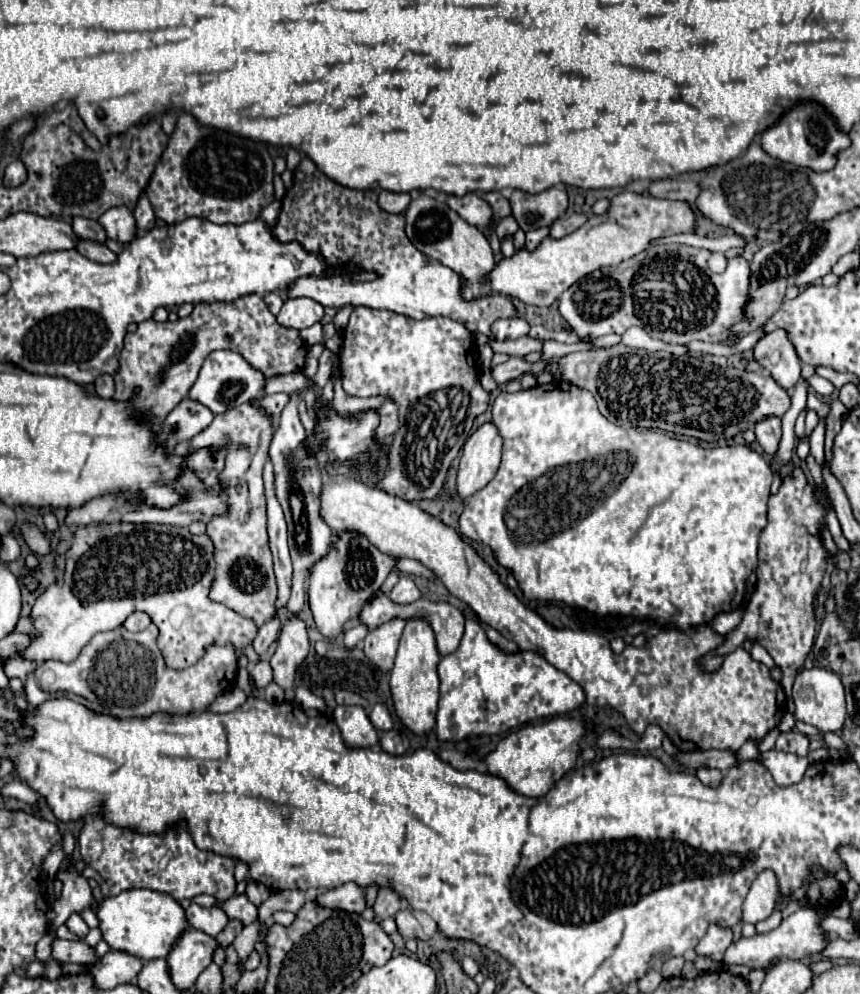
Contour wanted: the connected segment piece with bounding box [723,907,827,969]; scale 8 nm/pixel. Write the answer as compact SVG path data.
M801 907L797 913L789 915L787 919L781 921L781 925L769 933L755 933L753 937L741 937L739 941L731 941L731 945L725 951L723 963L725 965L745 965L751 969L761 969L771 963L775 957L785 957L785 959L803 959L807 955L819 953L827 941L823 939L823 929L817 925L819 915L811 907Z

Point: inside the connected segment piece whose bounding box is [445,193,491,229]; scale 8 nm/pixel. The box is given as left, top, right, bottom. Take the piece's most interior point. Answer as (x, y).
(474, 210)

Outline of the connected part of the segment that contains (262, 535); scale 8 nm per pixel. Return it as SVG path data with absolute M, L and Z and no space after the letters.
M251 403L235 407L223 415L215 415L213 423L195 435L187 447L189 453L201 449L225 449L225 469L219 473L221 495L227 499L229 511L213 515L209 521L209 537L217 547L217 579L213 581L209 597L219 601L241 615L249 615L257 625L269 621L275 613L277 585L273 575L273 561L267 545L265 527L265 495L263 495L263 463L267 459L269 443L273 437L271 419L265 417Z

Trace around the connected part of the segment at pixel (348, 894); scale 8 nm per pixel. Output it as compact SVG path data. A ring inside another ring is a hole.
M345 883L341 887L335 887L335 889L319 895L317 901L323 907L343 909L343 911L351 911L351 913L363 913L367 907L365 889L359 887L357 883Z

